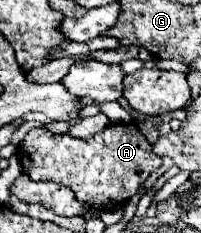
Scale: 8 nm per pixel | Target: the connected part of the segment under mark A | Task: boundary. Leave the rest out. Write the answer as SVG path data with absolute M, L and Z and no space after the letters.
M108 124L104 130L94 134L90 140L80 140L70 134L52 134L46 128L32 128L26 138L18 144L18 158L22 170L32 180L50 180L68 186L76 200L90 206L92 210L116 210L116 206L126 204L144 184L144 180L162 166L162 158L152 154L150 142L138 130L136 124Z

